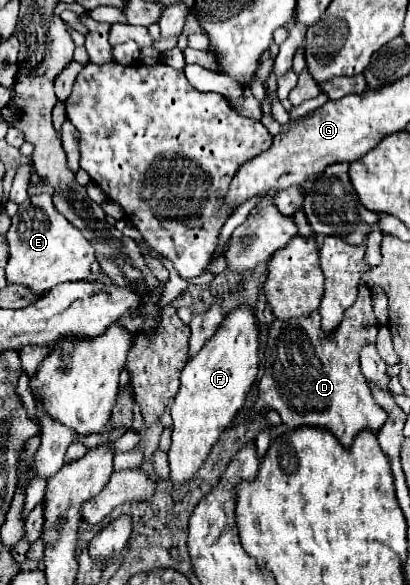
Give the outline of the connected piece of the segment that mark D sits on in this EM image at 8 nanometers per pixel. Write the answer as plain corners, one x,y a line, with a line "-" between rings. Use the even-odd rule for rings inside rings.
366,284
360,286
358,300
336,332
324,334
320,328
320,314
310,318
292,318
288,322
276,320
268,332
266,368
260,380
258,408
272,408
280,414
286,430
300,426
316,426
332,432
344,448
350,448
362,430
380,432
388,414
374,404
368,380
360,370
360,348
376,340
379,324
373,311
373,298
-
324,346
328,350
324,350

